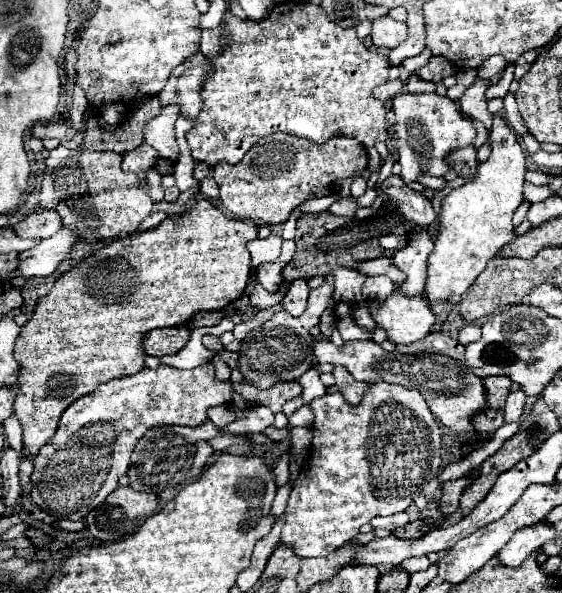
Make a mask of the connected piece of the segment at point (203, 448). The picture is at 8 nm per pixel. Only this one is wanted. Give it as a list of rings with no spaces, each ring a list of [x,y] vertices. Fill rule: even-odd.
[[[199,440],[195,448],[197,448],[197,452],[195,452],[195,460],[193,460],[193,466],[191,466],[191,474],[199,476],[205,468],[205,464],[209,462],[209,456],[213,454],[213,448],[205,440]]]

